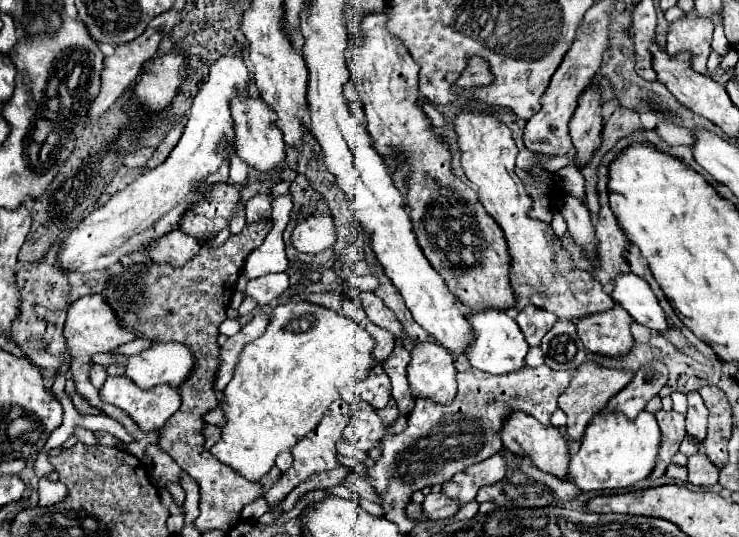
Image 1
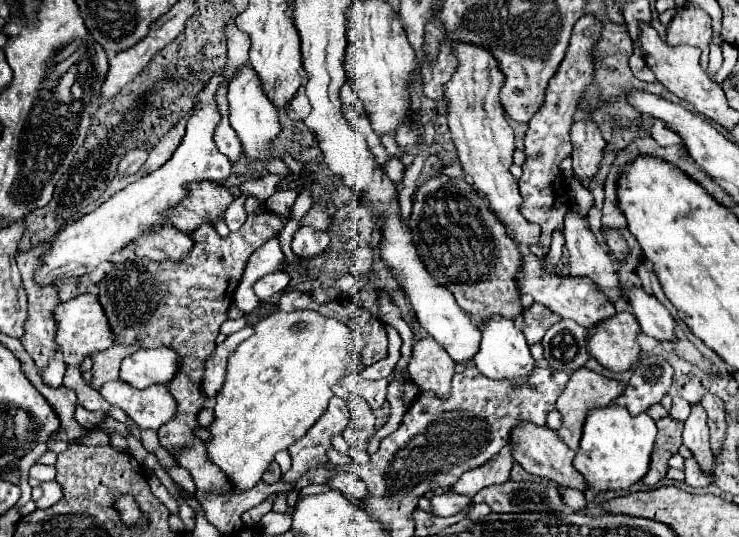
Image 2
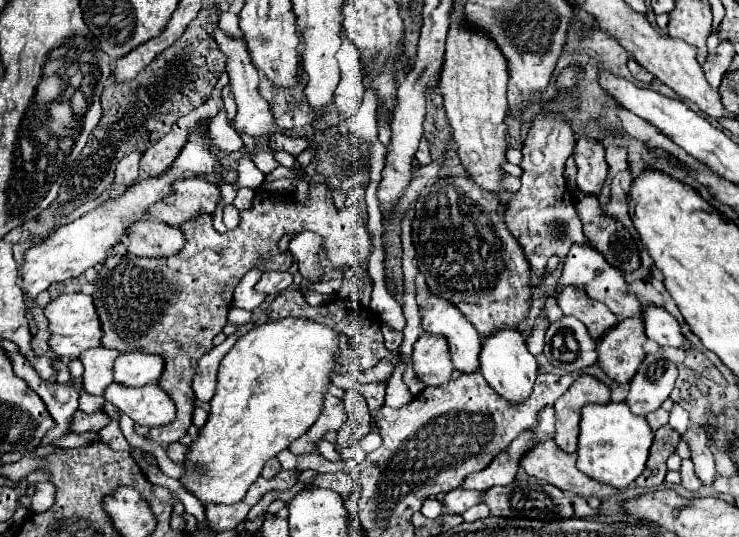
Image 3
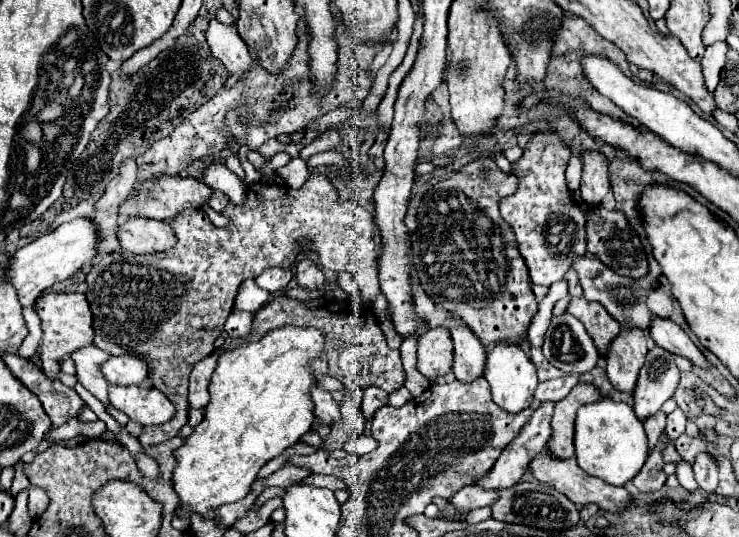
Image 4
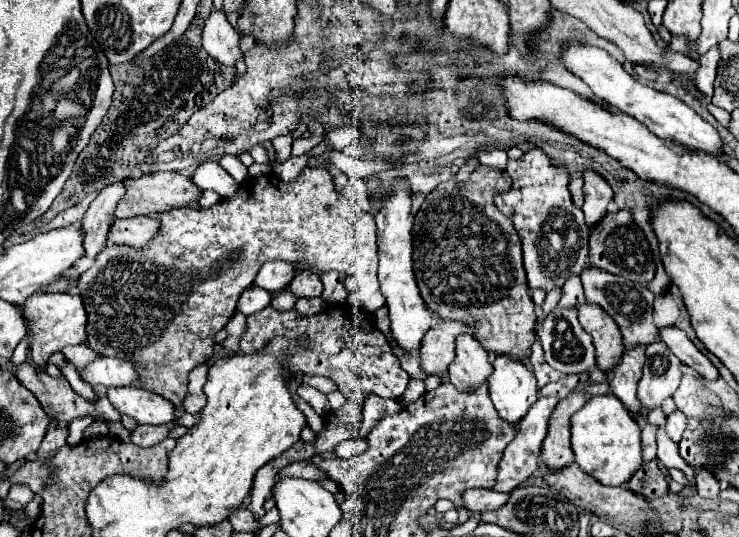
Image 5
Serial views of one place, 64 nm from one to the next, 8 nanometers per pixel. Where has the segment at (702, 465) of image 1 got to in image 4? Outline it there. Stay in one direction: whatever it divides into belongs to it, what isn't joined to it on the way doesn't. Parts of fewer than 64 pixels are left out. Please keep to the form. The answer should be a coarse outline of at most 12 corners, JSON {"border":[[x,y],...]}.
{"border":[[678,464],[676,476],[682,488],[698,490],[692,466]]}

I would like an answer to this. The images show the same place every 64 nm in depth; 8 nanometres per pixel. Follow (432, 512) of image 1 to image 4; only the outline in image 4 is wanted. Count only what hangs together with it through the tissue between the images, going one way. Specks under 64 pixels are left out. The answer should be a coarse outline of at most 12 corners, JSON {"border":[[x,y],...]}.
{"border":[[468,486],[450,498],[458,510],[492,506],[494,490]]}

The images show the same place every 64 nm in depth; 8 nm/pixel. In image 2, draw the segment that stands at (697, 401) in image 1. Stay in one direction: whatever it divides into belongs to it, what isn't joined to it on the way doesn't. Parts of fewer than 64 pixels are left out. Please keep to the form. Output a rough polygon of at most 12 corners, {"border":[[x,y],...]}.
{"border":[[692,404],[686,420],[688,446],[704,472],[712,472],[714,456],[708,444],[706,412]]}

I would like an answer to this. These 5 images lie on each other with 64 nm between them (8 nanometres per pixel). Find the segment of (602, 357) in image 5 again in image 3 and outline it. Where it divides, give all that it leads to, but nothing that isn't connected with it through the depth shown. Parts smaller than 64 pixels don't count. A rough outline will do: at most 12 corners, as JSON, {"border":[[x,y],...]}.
{"border":[[564,286],[546,294],[564,316],[578,318],[598,340],[618,318],[584,288]]}

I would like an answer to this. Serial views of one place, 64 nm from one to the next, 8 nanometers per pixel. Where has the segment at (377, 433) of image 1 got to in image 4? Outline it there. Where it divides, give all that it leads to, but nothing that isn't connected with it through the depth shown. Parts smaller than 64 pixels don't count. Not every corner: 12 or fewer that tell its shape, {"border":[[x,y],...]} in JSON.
{"border":[[348,390],[342,420],[332,426],[326,450],[344,450],[364,434],[362,390]]}

